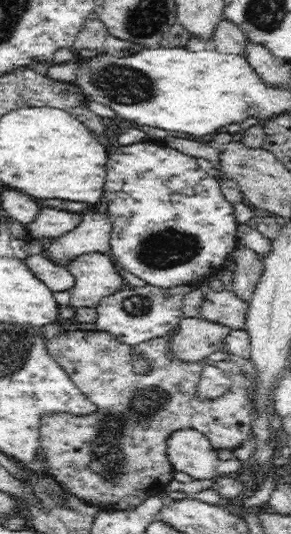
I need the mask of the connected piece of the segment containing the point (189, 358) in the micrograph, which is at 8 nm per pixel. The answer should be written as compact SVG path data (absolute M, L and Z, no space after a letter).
M201 315L185 318L178 328L170 333L171 343L169 343L169 350L173 352L175 358L181 361L186 361L187 363L201 361L216 351L228 352L225 337L229 335L229 332L231 332L231 329L219 323L209 322L202 318Z

